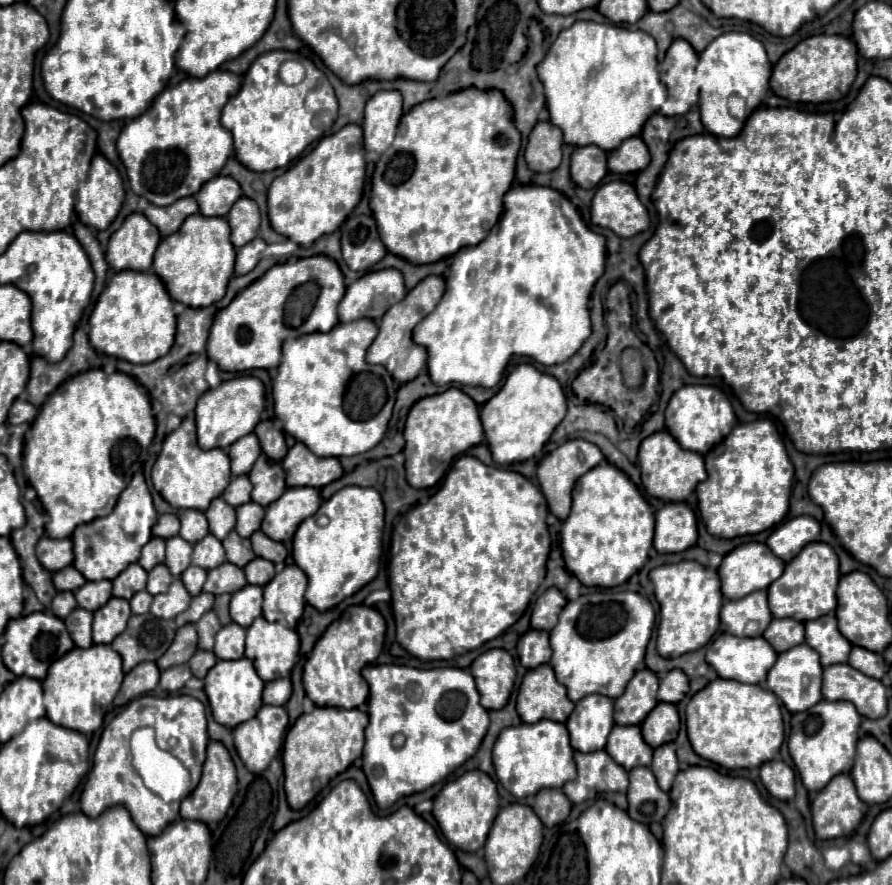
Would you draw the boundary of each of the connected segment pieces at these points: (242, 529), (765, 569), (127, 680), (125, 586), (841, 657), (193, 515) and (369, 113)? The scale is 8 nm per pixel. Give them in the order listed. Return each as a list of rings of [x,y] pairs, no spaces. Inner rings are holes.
[[[246,502],[244,506],[236,508],[236,532],[242,538],[250,538],[252,532],[260,530],[260,522],[264,518],[264,506],[256,504],[256,502]]]
[[[746,542],[746,544],[736,546],[732,552],[724,556],[718,568],[718,576],[722,582],[722,594],[728,600],[738,600],[738,598],[748,596],[750,592],[768,588],[776,578],[780,578],[782,572],[784,572],[784,562],[776,558],[772,550],[768,550],[766,544],[760,544],[760,542]]]
[[[140,662],[140,666],[132,668],[124,676],[122,688],[120,688],[118,696],[114,698],[114,704],[116,706],[124,706],[132,698],[138,698],[138,696],[154,690],[158,680],[160,680],[160,670],[158,670],[156,662]]]
[[[134,562],[134,564],[128,566],[124,572],[120,572],[120,574],[112,580],[112,584],[114,584],[114,590],[112,590],[114,596],[130,600],[136,592],[140,592],[140,590],[146,588],[146,570],[144,570],[140,564]]]
[[[832,612],[816,620],[808,620],[804,626],[806,626],[806,644],[820,654],[822,666],[848,660],[852,644],[840,634],[836,626],[836,616]]]
[[[182,510],[180,512],[180,536],[190,544],[198,542],[208,534],[208,522],[200,510]]]
[[[380,90],[366,102],[362,128],[368,152],[382,154],[392,144],[402,114],[402,94],[398,90]]]

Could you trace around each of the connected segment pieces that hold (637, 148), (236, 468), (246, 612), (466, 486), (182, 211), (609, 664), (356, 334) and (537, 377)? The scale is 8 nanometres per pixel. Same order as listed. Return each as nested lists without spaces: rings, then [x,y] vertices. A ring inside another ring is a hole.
[[[632,136],[624,140],[616,150],[608,152],[608,168],[610,172],[628,174],[638,172],[648,166],[648,148],[640,136]]]
[[[246,434],[244,438],[240,438],[240,442],[234,442],[228,448],[228,456],[232,460],[232,476],[240,476],[240,474],[248,474],[248,470],[252,468],[252,464],[256,462],[256,458],[262,454],[260,450],[260,442],[256,438],[256,434]]]
[[[246,584],[232,594],[230,616],[242,628],[248,628],[258,616],[262,616],[262,588]]]
[[[470,454],[460,456],[452,464],[450,472],[442,480],[436,494],[430,496],[426,504],[418,504],[412,510],[408,510],[408,514],[400,518],[400,522],[394,526],[394,532],[392,532],[390,590],[392,590],[392,608],[394,608],[394,618],[396,618],[396,640],[402,644],[402,648],[406,648],[412,656],[420,660],[448,660],[448,658],[460,656],[468,650],[482,646],[484,642],[496,638],[506,628],[510,628],[524,614],[532,594],[536,592],[536,588],[546,576],[546,558],[550,552],[550,534],[548,534],[546,514],[548,514],[548,504],[546,504],[544,494],[526,476],[522,476],[520,472],[486,466],[476,456],[470,456]]]
[[[192,196],[180,198],[180,202],[174,202],[172,206],[164,206],[164,208],[150,204],[144,210],[144,214],[148,216],[148,220],[154,226],[158,226],[158,230],[160,230],[162,236],[174,234],[180,228],[180,224],[184,222],[184,218],[190,216],[190,214],[196,214],[196,212],[198,212],[198,202]]]
[[[596,590],[580,596],[564,606],[556,628],[550,632],[552,668],[556,678],[568,690],[568,698],[578,702],[588,694],[604,694],[618,698],[632,674],[642,666],[648,640],[652,636],[656,614],[638,592]]]
[[[360,318],[354,322],[340,322],[330,332],[302,334],[296,340],[288,340],[282,346],[282,362],[274,378],[272,396],[274,412],[282,420],[284,430],[298,442],[304,442],[316,456],[354,456],[372,450],[384,436],[392,408],[396,402],[398,382],[384,366],[372,366],[366,362],[366,350],[374,342],[378,326],[372,318]],[[346,414],[372,414],[368,420],[350,420]]]
[[[516,364],[508,372],[498,394],[480,406],[480,418],[494,462],[512,464],[536,456],[548,442],[554,428],[562,422],[564,414],[566,396],[560,382],[554,376],[540,372],[532,364]]]

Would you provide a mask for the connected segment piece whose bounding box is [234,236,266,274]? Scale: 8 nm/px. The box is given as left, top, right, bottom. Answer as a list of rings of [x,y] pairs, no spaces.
[[[256,236],[252,242],[248,242],[248,246],[242,246],[236,254],[236,274],[248,274],[260,260],[260,254],[264,252],[266,242]]]

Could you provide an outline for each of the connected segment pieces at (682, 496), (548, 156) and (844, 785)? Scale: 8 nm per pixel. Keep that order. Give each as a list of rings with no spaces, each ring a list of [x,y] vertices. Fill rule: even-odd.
[[[666,430],[654,432],[642,440],[640,452],[638,452],[638,468],[642,472],[642,484],[644,484],[646,492],[650,496],[656,496],[656,498],[662,498],[668,502],[686,500],[694,492],[696,484],[706,478],[704,456],[690,452],[690,450],[684,450],[672,438],[672,434],[668,434]]]
[[[538,122],[528,136],[526,162],[534,172],[550,172],[562,162],[562,130],[552,122]]]
[[[850,774],[834,776],[812,800],[814,830],[820,840],[850,836],[862,816],[864,802],[860,802]]]

